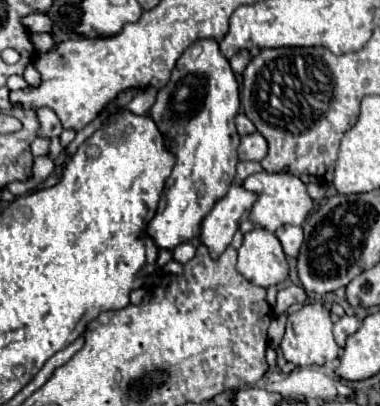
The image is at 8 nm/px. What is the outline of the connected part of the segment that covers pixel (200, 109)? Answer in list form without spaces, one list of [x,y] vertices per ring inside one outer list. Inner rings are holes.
[[[194,42],[176,62],[170,82],[158,90],[156,102],[148,112],[164,136],[166,148],[176,156],[156,216],[144,230],[158,248],[174,250],[178,244],[198,236],[204,216],[222,196],[226,196],[238,164],[236,148],[240,136],[234,126],[238,108],[238,82],[228,60],[218,52],[218,42]]]

